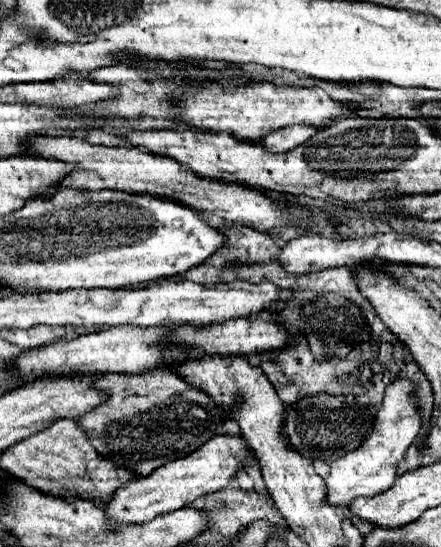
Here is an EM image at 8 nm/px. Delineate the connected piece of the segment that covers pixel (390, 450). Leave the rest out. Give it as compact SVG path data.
M399 378L387 386L383 408L377 412L371 436L355 452L347 452L345 456L331 462L331 474L325 480L329 504L345 508L353 498L375 496L379 492L385 492L393 484L397 476L397 464L399 460L403 460L407 448L415 442L423 424L421 408L415 400L415 388L417 386L405 378Z

